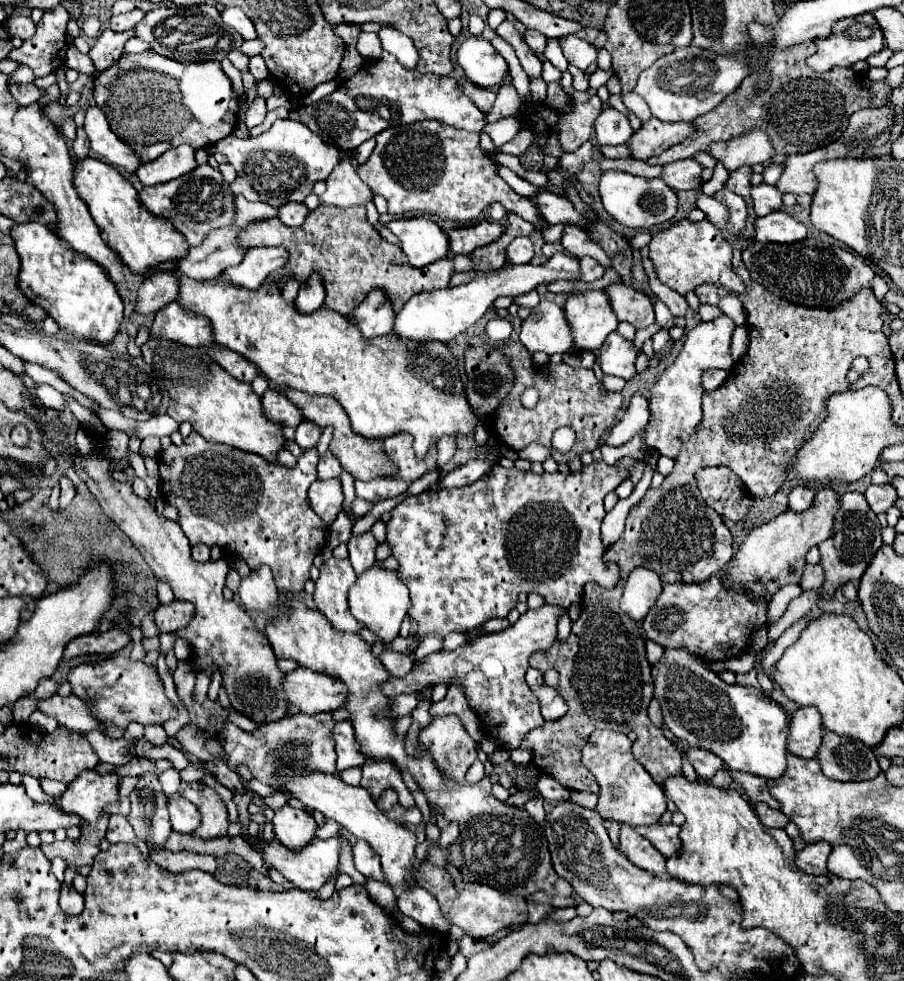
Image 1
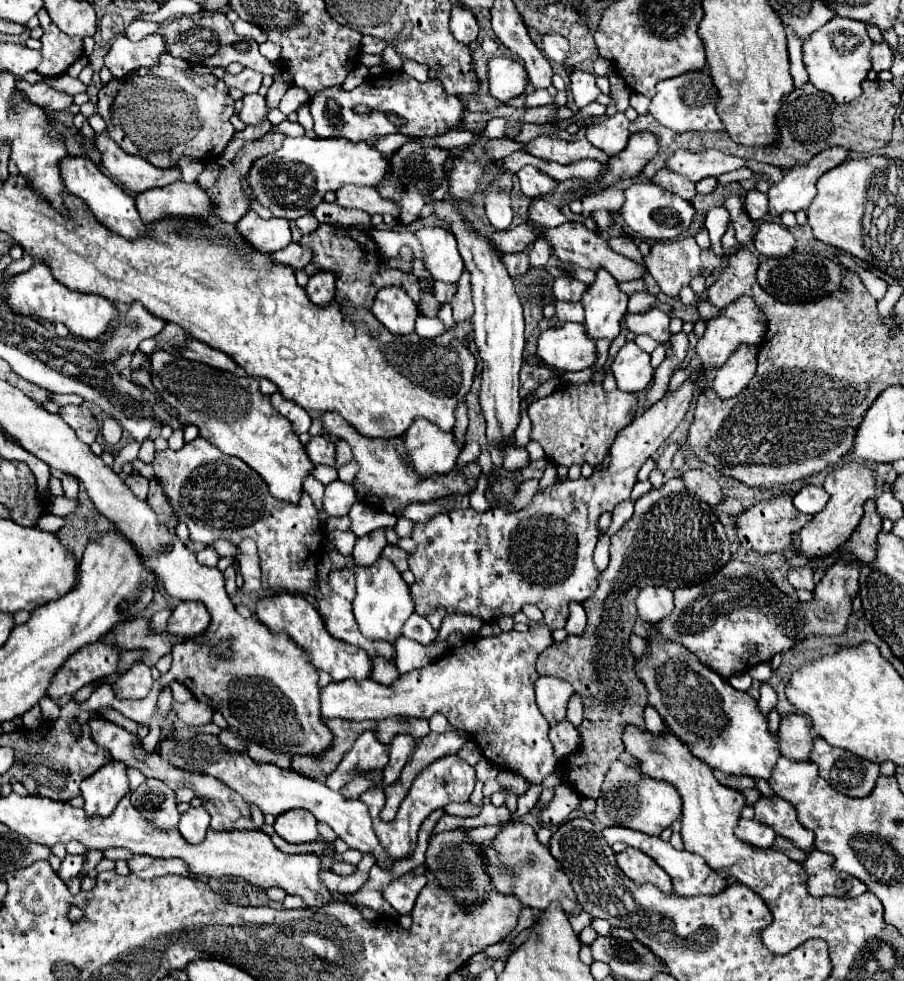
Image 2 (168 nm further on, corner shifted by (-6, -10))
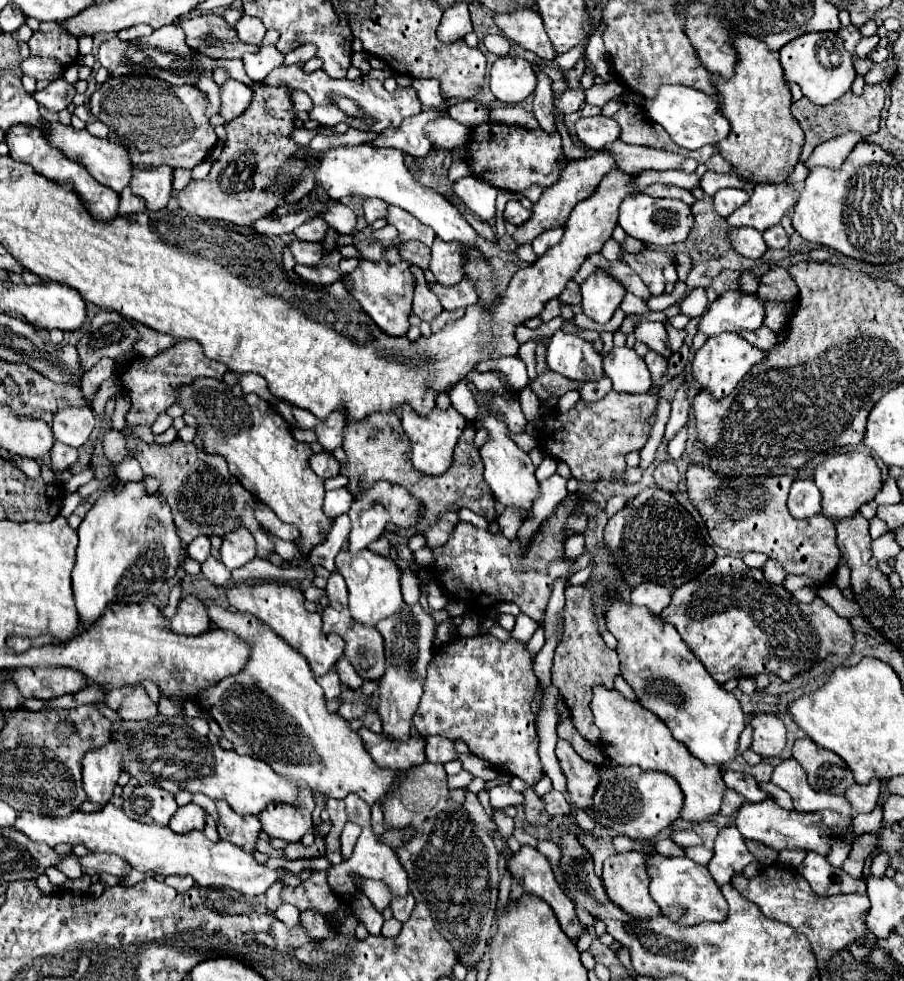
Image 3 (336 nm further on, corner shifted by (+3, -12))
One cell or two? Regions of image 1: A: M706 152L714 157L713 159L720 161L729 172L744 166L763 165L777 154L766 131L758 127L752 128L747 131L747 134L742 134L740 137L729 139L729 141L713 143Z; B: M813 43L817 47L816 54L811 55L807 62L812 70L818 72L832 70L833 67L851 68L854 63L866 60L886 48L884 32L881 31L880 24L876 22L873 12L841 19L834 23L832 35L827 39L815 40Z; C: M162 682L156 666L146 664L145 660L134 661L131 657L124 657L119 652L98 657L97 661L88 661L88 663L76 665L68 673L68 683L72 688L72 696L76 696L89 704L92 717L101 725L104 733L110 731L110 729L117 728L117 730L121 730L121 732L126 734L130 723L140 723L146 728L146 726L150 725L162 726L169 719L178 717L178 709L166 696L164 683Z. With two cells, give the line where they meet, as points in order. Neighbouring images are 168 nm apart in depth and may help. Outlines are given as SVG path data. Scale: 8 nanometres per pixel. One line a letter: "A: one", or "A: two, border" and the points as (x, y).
A: one
B: one
C: one

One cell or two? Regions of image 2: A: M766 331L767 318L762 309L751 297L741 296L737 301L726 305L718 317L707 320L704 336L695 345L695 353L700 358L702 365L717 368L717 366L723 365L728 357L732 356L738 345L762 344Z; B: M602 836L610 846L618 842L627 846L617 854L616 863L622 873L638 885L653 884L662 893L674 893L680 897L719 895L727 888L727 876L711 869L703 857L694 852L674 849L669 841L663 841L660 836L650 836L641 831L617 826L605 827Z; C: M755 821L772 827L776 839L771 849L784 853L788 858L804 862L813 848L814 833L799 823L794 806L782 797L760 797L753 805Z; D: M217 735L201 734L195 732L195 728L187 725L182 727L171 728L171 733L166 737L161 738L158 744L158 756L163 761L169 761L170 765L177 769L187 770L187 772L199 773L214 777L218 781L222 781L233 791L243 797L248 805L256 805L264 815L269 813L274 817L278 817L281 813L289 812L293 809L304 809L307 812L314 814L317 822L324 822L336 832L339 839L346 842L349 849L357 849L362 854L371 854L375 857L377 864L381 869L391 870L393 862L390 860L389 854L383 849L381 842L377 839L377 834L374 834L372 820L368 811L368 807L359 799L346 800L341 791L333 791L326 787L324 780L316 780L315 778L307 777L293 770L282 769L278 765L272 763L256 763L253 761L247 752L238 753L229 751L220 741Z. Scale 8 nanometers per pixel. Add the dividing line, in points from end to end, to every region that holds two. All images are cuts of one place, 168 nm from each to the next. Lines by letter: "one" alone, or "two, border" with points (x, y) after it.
A: one
B: two, border (627, 846), (638, 848), (647, 854), (666, 873), (671, 882), (672, 892)
C: two, border (777, 836), (780, 835), (787, 838), (806, 852)
D: one

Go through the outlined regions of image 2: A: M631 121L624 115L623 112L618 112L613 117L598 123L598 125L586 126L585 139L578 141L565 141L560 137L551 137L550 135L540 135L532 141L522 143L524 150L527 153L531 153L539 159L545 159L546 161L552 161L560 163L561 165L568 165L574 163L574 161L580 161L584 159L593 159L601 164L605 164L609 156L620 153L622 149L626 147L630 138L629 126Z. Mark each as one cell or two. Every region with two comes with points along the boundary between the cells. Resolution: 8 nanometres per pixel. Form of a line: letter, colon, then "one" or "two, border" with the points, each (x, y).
A: two, border (585, 139), (597, 148), (609, 155)

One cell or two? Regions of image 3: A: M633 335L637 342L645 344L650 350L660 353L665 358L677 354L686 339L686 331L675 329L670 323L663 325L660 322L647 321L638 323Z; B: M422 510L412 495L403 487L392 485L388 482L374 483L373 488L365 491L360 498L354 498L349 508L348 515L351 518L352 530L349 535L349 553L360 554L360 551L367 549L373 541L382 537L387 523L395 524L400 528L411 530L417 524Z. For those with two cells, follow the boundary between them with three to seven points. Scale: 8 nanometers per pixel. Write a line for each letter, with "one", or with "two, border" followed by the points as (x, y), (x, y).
A: two, border (665, 325), (668, 346), (672, 353)
B: one

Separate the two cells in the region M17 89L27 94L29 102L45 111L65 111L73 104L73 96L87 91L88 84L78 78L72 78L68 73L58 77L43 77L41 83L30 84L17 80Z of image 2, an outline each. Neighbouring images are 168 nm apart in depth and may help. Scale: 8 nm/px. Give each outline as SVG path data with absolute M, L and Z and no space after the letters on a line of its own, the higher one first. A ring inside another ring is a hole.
M68 73L58 77L43 77L42 82L72 96L87 91L88 87L88 84L82 83L78 78L72 78Z
M18 79L16 87L27 94L29 102L45 111L65 111L73 104L72 95L58 91L54 87L49 87L43 82L30 84L27 81Z

